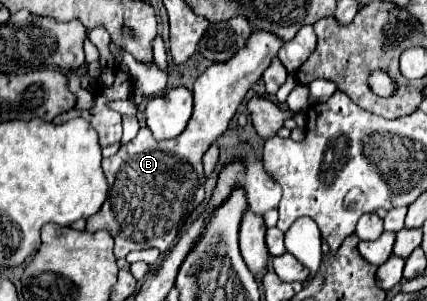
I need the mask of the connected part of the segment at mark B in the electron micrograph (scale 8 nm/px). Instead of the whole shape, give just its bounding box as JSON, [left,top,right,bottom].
[87,33,283,259]

